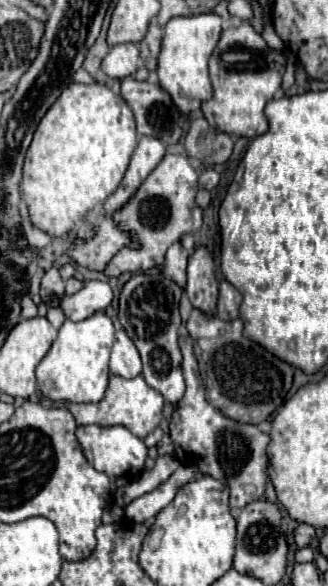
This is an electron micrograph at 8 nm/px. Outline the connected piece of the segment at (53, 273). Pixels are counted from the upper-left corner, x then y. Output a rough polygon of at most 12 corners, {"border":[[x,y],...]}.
{"border":[[50,268],[40,284],[40,296],[62,296],[64,280],[58,268]]}

